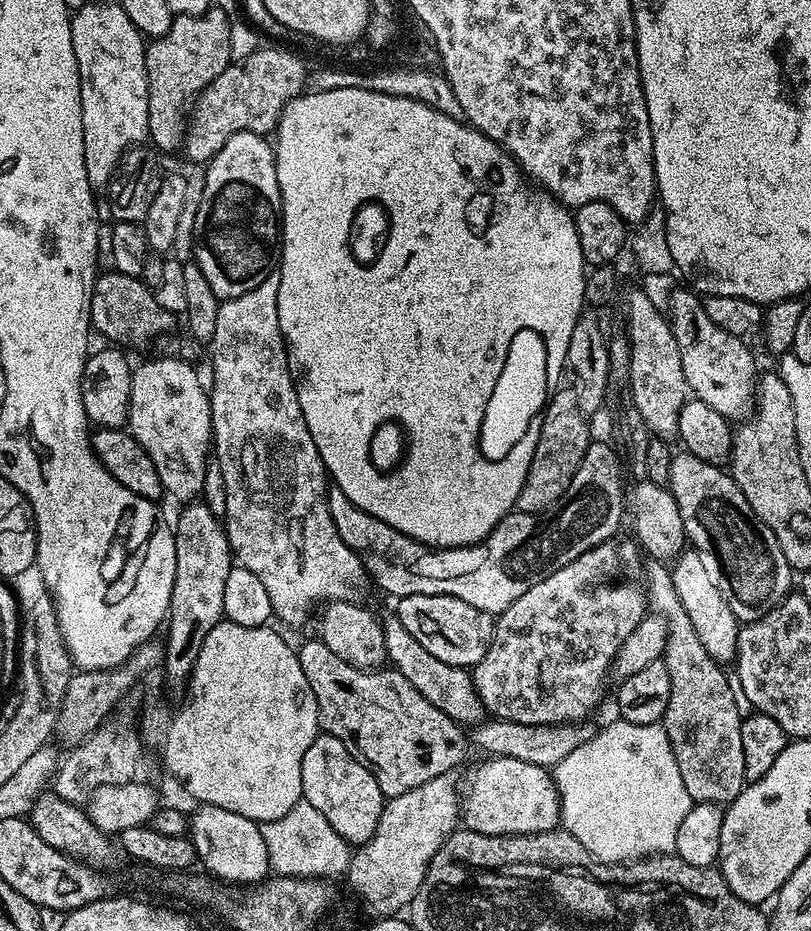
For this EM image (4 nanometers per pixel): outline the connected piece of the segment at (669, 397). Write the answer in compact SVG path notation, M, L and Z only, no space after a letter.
M642 288L625 293L625 335L630 342L630 366L626 384L630 386L633 411L640 416L649 433L663 440L676 436L678 414L688 399L688 383L682 372L681 351L674 338L671 321L663 309L658 308L646 296Z

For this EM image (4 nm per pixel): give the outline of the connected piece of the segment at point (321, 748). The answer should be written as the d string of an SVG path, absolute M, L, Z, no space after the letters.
M318 734L314 742L310 742L310 750L306 750L302 758L302 790L302 799L314 806L349 846L359 846L374 838L386 798L374 774L355 760L338 738Z

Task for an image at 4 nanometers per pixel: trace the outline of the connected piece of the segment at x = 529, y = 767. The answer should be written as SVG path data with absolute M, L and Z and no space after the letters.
M492 756L485 760L485 764L478 765L468 776L472 785L468 788L468 796L466 792L462 800L462 824L467 831L491 836L525 836L557 831L560 824L560 795L549 769L514 757Z

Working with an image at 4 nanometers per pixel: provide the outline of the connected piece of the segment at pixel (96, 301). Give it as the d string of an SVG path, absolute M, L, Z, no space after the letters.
M115 270L97 275L92 288L90 302L92 328L100 331L106 341L116 346L124 344L144 344L147 340L156 340L159 336L167 337L175 326L177 317L166 306L158 306L155 291L143 283L141 277L127 276Z

